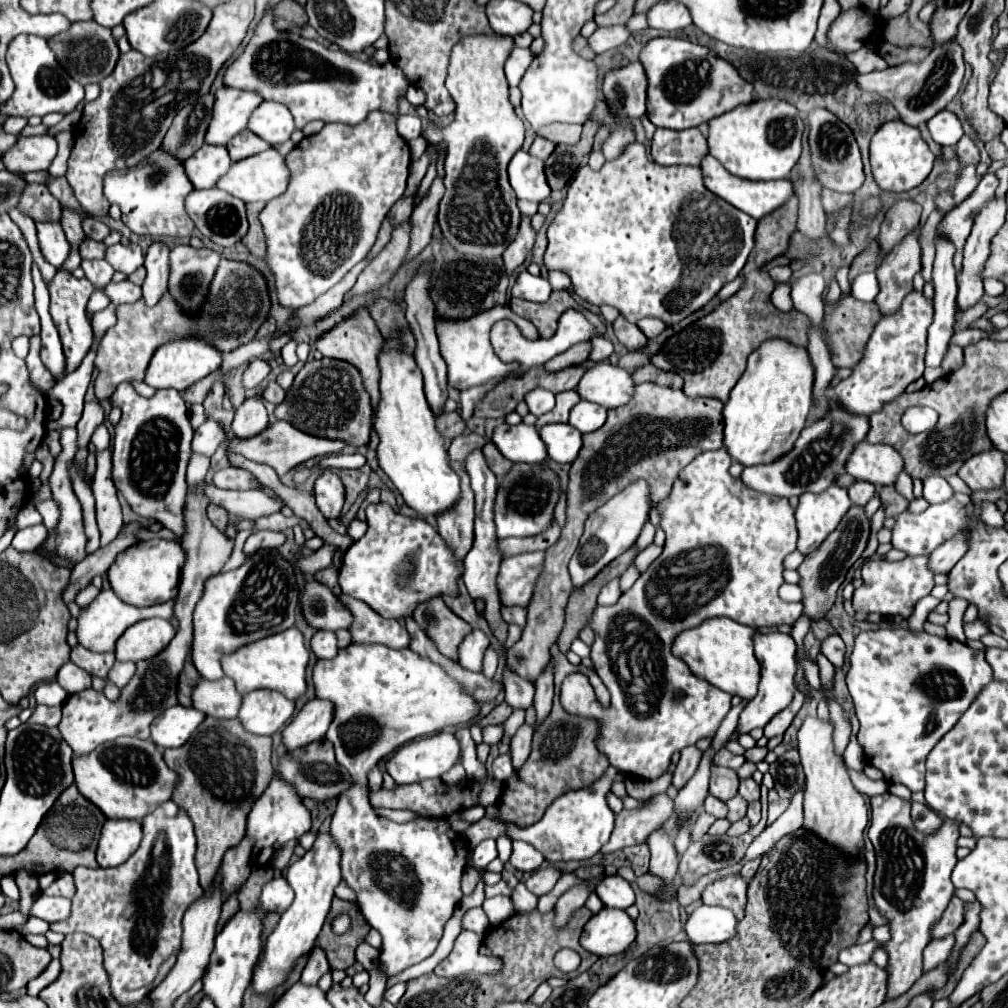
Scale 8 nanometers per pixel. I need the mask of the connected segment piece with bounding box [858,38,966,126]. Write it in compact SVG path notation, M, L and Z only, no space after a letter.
M954 38L950 42L932 48L932 52L922 62L904 62L902 66L890 66L880 72L862 74L858 76L858 86L862 86L862 90L884 94L884 98L888 98L896 106L900 118L906 124L920 126L922 122L928 122L932 116L942 112L954 100L954 96L962 86L964 70L966 70L964 50Z

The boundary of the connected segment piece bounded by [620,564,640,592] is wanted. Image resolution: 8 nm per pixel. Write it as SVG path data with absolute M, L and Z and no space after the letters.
M630 564L628 570L622 574L622 580L620 580L620 588L622 588L622 592L626 592L626 590L638 580L638 576L640 576L640 572L638 572L636 564Z

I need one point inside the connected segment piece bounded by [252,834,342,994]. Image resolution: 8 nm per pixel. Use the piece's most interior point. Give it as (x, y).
(313, 878)

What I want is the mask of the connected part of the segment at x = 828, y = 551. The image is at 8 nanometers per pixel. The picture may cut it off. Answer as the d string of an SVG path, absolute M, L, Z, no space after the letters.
M852 506L846 516L842 518L842 522L838 524L838 528L822 542L822 546L814 552L810 552L806 556L806 560L802 562L802 566L798 568L802 580L800 586L804 590L804 614L812 616L812 620L820 620L824 618L830 608L836 602L836 592L840 588L840 584L844 582L850 566L862 556L866 544L870 538L870 520L866 518L866 512L862 506Z

